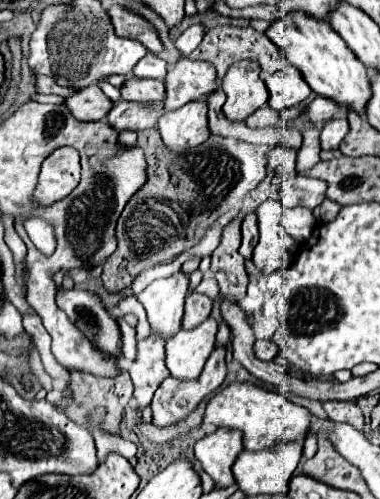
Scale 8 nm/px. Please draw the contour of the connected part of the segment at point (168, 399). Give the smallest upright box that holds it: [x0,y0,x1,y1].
[151,347,227,427]

